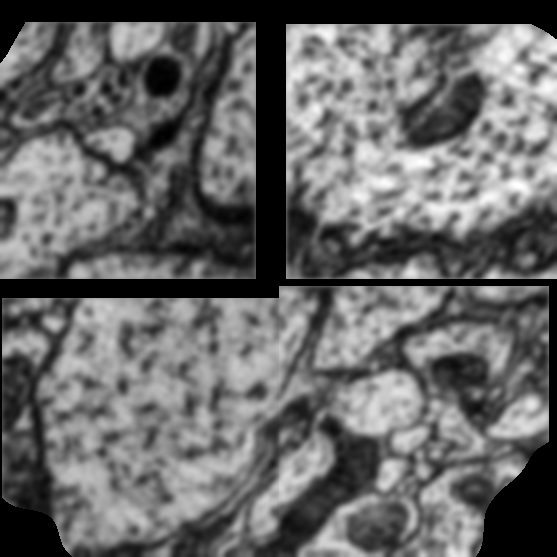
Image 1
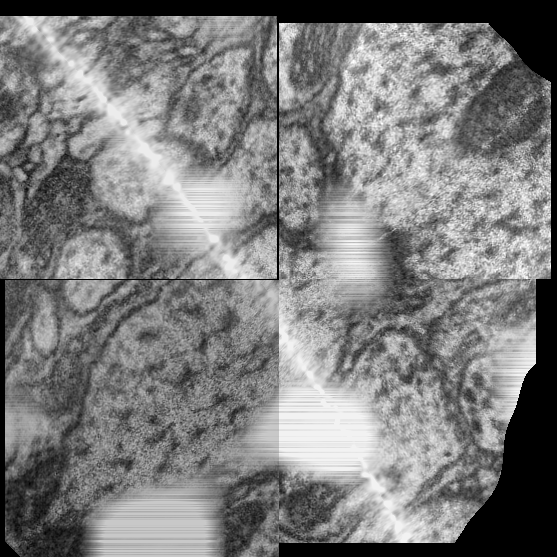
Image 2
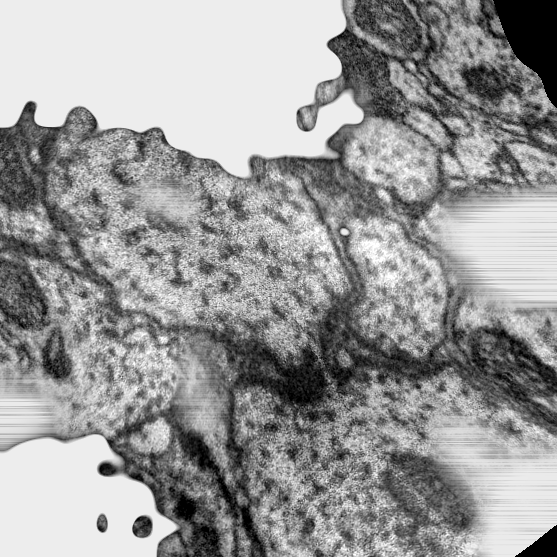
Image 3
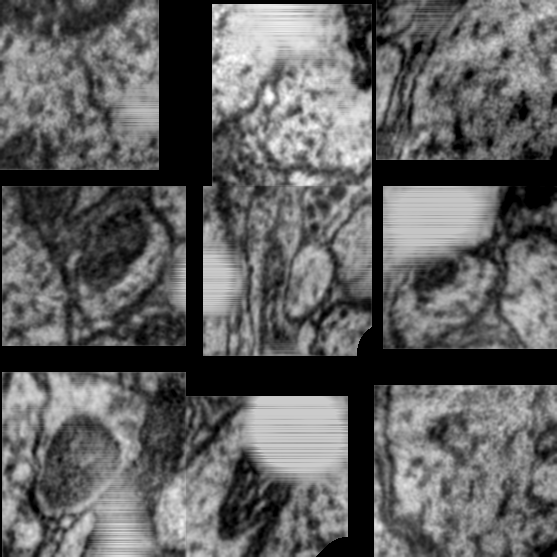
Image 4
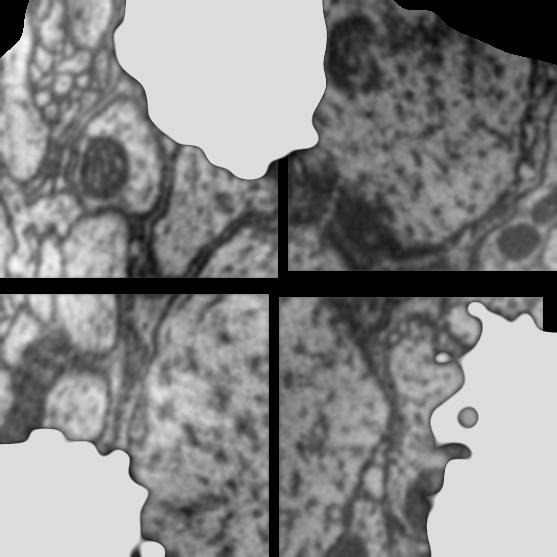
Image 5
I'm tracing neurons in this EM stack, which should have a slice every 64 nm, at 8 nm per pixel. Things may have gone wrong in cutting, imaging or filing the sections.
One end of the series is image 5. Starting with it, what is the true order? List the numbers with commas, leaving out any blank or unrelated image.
5, 1, 3, 4, 2

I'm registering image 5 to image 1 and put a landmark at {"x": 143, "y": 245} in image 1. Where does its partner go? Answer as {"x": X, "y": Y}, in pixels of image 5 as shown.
{"x": 372, "y": 341}

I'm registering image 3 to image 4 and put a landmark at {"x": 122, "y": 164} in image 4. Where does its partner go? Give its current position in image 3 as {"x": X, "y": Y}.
{"x": 332, "y": 546}

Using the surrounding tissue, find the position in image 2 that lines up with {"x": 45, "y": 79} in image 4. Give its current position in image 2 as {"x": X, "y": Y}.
{"x": 417, "y": 208}

